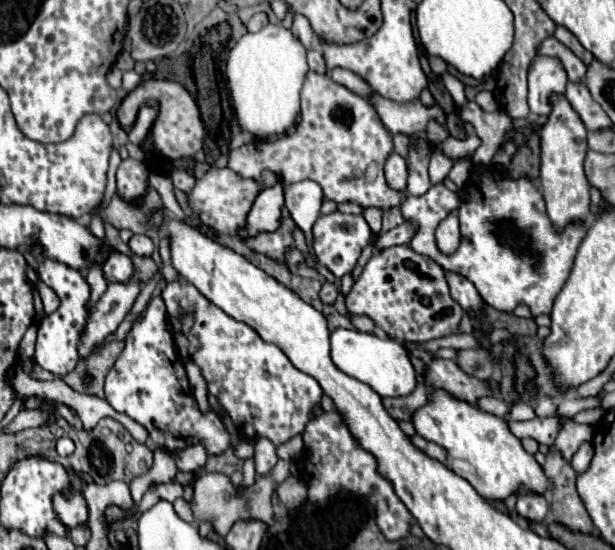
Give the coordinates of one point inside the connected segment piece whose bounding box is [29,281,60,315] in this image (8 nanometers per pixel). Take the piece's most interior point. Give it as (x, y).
(50, 300)

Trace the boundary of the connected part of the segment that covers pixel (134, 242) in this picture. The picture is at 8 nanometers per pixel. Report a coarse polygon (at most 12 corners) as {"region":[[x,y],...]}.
{"region":[[143,234],[129,240],[131,252],[151,256],[155,250],[151,238]]}

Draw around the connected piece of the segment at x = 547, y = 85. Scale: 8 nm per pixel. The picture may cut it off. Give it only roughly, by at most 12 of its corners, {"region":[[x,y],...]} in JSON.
{"region":[[551,56],[529,70],[531,116],[547,116],[551,96],[565,94],[567,74]]}

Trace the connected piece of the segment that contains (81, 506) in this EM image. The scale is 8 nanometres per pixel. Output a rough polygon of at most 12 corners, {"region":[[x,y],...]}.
{"region":[[77,492],[57,496],[57,516],[67,528],[87,522],[87,504]]}

